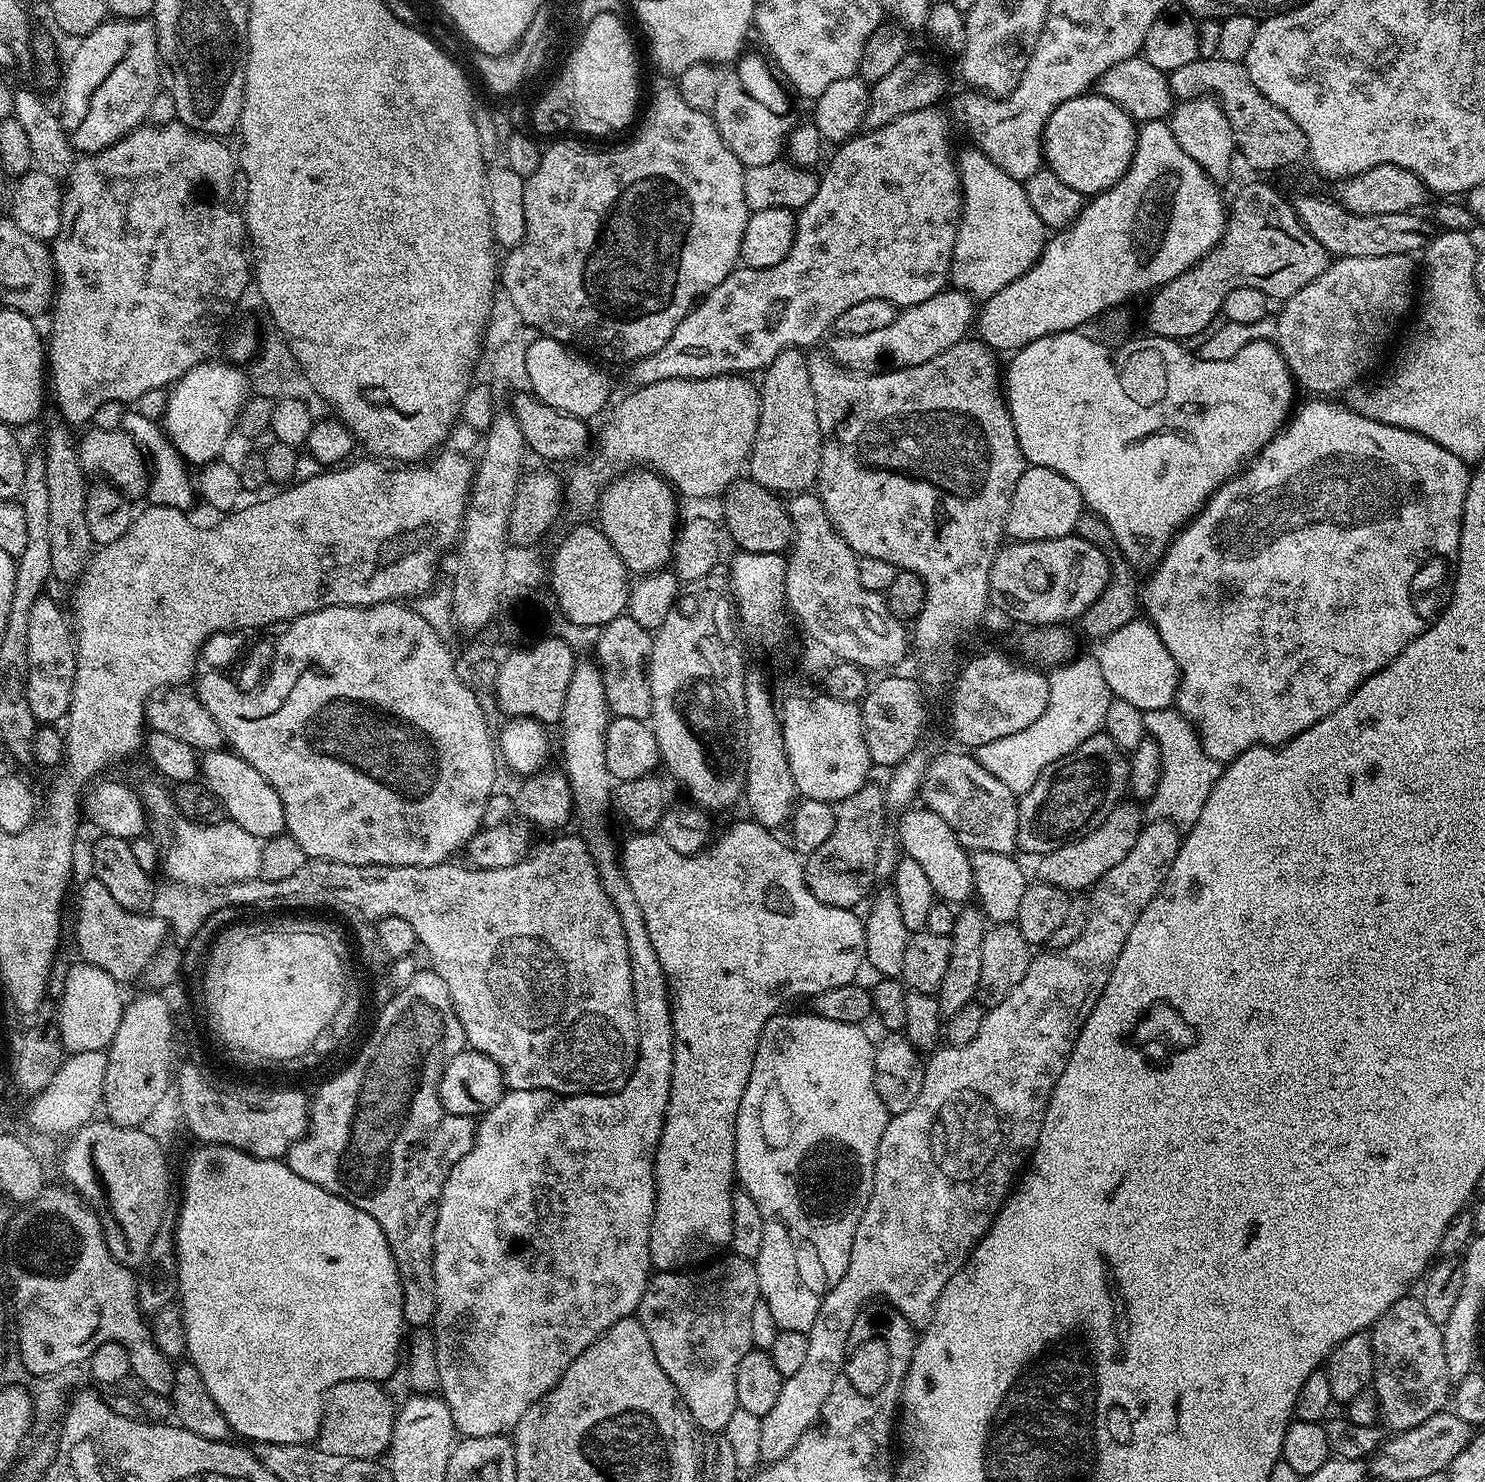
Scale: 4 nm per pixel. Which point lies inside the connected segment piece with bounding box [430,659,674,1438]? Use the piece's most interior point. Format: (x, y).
(542, 1241)

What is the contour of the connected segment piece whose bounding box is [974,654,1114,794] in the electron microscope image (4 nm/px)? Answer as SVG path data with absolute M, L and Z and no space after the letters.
M1077 655L1058 668L1051 669L1048 676L1048 701L1046 708L1026 730L1018 730L1018 734L1006 734L1006 738L998 738L995 742L986 742L986 746L978 746L974 750L976 761L1002 786L1006 786L1013 794L1023 794L1038 782L1038 774L1046 770L1058 758L1070 754L1079 744L1086 742L1104 727L1106 710L1114 699L1110 686L1106 686L1106 678L1102 678L1102 666L1095 655Z

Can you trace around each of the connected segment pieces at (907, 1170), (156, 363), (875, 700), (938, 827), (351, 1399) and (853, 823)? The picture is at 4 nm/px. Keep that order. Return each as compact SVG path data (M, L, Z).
M1149 819L1138 834L1138 842L1134 842L1134 850L1130 850L1130 854L1126 854L1126 858L1122 858L1122 862L1118 862L1118 866L1114 866L1114 870L1106 870L1106 874L1102 874L1102 878L1091 889L1086 930L1082 930L1082 934L1078 934L1075 942L1070 942L1070 946L1065 948L1045 951L1045 956L1037 955L1033 959L1032 965L1026 970L1022 982L1018 982L1018 986L1014 986L1014 990L1010 990L1010 994L1006 994L1006 998L1002 998L1002 1002L998 1002L998 1006L985 1011L982 1027L979 1028L974 1042L966 1042L966 1046L957 1048L940 1046L929 1055L933 1055L932 1057L927 1057L922 1078L922 1091L919 1092L918 1098L914 1098L914 1103L906 1110L902 1110L902 1114L892 1116L886 1130L882 1130L882 1142L878 1142L876 1161L874 1162L874 1186L870 1194L870 1202L866 1202L866 1210L858 1222L858 1230L854 1230L854 1246L850 1246L850 1262L846 1266L846 1274L840 1279L838 1286L834 1286L834 1290L830 1290L830 1294L826 1294L826 1298L818 1310L818 1318L814 1318L814 1326L810 1326L810 1330L807 1332L810 1347L804 1364L794 1375L785 1379L782 1390L778 1390L778 1402L774 1402L770 1414L760 1417L762 1422L760 1449L762 1449L762 1461L765 1465L775 1464L777 1460L786 1458L786 1454L790 1454L790 1450L794 1450L794 1446L798 1446L798 1438L802 1438L802 1434L806 1434L819 1421L822 1406L826 1402L830 1390L834 1390L834 1382L844 1370L844 1358L848 1351L850 1330L856 1319L860 1317L862 1309L867 1305L864 1304L867 1300L872 1300L875 1296L889 1300L892 1303L889 1305L895 1311L903 1314L912 1323L912 1327L917 1330L922 1330L931 1322L936 1303L946 1282L950 1282L950 1278L954 1278L956 1271L968 1261L969 1254L976 1249L976 1243L988 1232L992 1219L1004 1201L1008 1199L1018 1177L1023 1173L1032 1151L1040 1141L1046 1106L1050 1102L1058 1078L1062 1078L1062 1070L1066 1070L1066 1062L1074 1050L1074 1042L1078 1038L1086 1018L1090 1018L1090 1010L1094 1010L1098 998L1102 998L1102 990L1106 986L1106 982L1110 982L1114 962L1118 962L1118 954L1122 954L1122 946L1126 946L1126 938L1130 934L1130 930L1134 930L1134 922L1138 922L1142 910L1146 910L1148 903L1159 894L1160 888L1164 885L1164 877L1168 875L1168 867L1172 865L1178 854L1181 839L1181 829L1171 820Z
M171 122L172 124L160 124L157 128L148 128L149 126L141 126L129 132L118 142L114 142L109 148L103 148L100 152L89 152L81 155L79 159L72 165L71 172L66 177L66 183L62 188L62 203L60 205L60 225L58 226L58 235L50 242L50 251L52 254L52 264L56 267L56 295L54 303L50 309L50 317L52 316L52 333L46 336L46 372L50 377L50 396L56 399L56 408L60 411L59 419L69 426L77 426L76 424L87 425L92 419L94 410L98 410L98 406L102 406L102 402L110 402L118 400L121 402L129 402L128 400L136 400L139 396L144 396L147 392L156 392L159 388L167 389L176 383L180 377L186 375L194 366L204 363L213 355L212 347L220 340L220 331L224 328L224 323L228 320L228 315L234 312L239 302L239 295L242 294L243 287L250 281L250 256L246 251L246 229L244 226L243 215L232 205L232 179L238 176L238 160L230 149L224 145L223 139L206 136L202 132L193 132L186 125L179 122Z
M896 674L885 675L888 677L886 677L885 680L878 681L877 684L875 681L875 683L873 683L871 687L869 687L868 691L865 692L864 699L860 704L860 713L862 714L862 730L864 731L864 737L866 738L866 750L870 754L870 758L872 759L873 765L880 767L880 764L881 764L881 766L884 767L885 770L891 770L895 768L896 765L899 764L901 760L905 760L905 758L907 758L911 752L917 751L919 744L916 744L916 743L919 742L920 735L922 735L924 732L924 723L926 723L928 720L928 712L926 709L924 709L923 690L925 691L925 689L921 687L919 683L917 683L918 685L916 685L915 682L912 681L911 678L908 676L892 676L892 675L896 675Z
M912 806L903 813L900 820L900 844L903 855L914 858L926 870L930 886L934 886L937 897L953 906L963 905L974 896L972 887L972 861L969 849L963 848L950 826L938 818L936 812L926 806Z
M347 1380L335 1384L324 1401L324 1417L315 1447L326 1454L355 1460L383 1457L392 1441L398 1411L384 1387L383 1383L374 1380Z
M875 782L864 784L862 790L839 801L834 834L830 834L830 838L826 838L826 842L822 842L818 850L809 852L806 856L808 889L818 898L818 902L855 909L856 904L863 905L869 899L873 891L872 883L877 883L878 880L876 863L880 845L886 840L884 812L886 813L886 792Z

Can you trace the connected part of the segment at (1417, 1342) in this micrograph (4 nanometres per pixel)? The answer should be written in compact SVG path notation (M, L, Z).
M1415 1295L1403 1296L1382 1318L1378 1318L1370 1329L1372 1345L1377 1357L1389 1356L1393 1360L1392 1381L1388 1388L1379 1389L1380 1420L1386 1427L1392 1428L1393 1433L1405 1432L1430 1418L1434 1414L1445 1411L1449 1407L1450 1397L1454 1391L1454 1381L1450 1374L1446 1374L1446 1353L1442 1346L1442 1327L1433 1322L1430 1314L1426 1314L1423 1299L1414 1298Z

